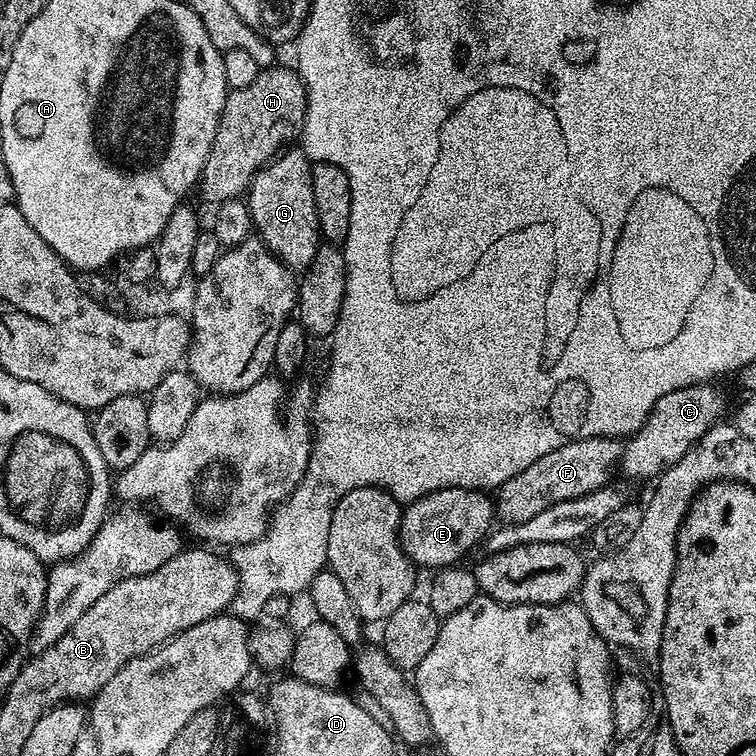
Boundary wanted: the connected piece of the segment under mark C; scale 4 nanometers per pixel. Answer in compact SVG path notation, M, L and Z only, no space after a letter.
M691 384L680 390L670 391L655 403L647 419L623 445L621 451L621 473L630 478L659 477L667 469L679 465L685 454L699 443L717 425L716 421L726 408L723 394L712 384Z

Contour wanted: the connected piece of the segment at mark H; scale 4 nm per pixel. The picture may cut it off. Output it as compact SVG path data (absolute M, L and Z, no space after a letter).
M276 64L261 69L250 86L229 91L214 134L214 146L198 181L198 193L209 206L243 197L256 173L299 137L304 123L307 88L299 73L288 68Z

